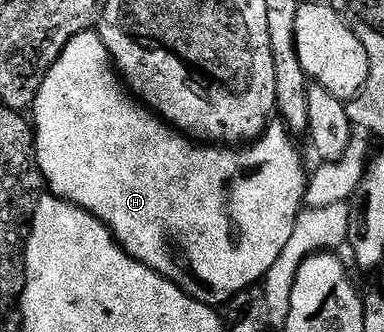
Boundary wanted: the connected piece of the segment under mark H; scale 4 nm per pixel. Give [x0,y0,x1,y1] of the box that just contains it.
[32,30,308,307]

